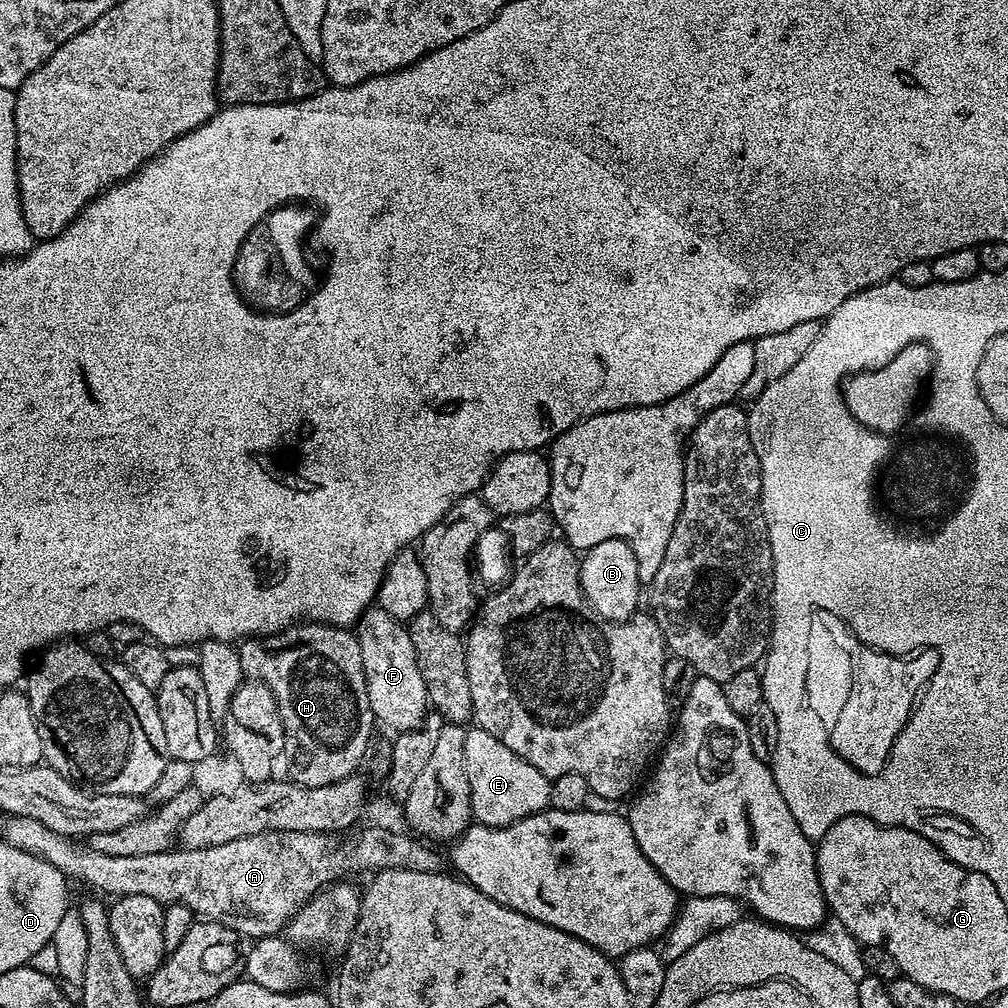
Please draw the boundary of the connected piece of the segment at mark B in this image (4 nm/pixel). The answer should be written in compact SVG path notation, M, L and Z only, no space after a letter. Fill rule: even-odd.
M607 540L587 549L580 560L580 589L588 605L604 620L631 620L637 615L642 591L632 547L624 540Z

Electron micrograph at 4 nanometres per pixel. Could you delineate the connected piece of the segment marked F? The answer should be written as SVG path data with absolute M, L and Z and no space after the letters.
M373 606L367 608L363 614L361 614L359 620L354 625L354 635L358 642L358 650L362 650L362 666L364 667L364 673L366 674L366 694L370 698L370 710L373 717L377 721L380 720L388 728L393 728L393 733L399 734L401 732L413 732L416 728L421 727L425 723L424 715L430 712L430 705L428 703L428 695L426 694L426 682L422 682L422 673L418 670L418 658L414 658L414 642L410 642L410 634L407 627L401 621L390 618L390 614L386 614L386 610L382 610L379 606Z

